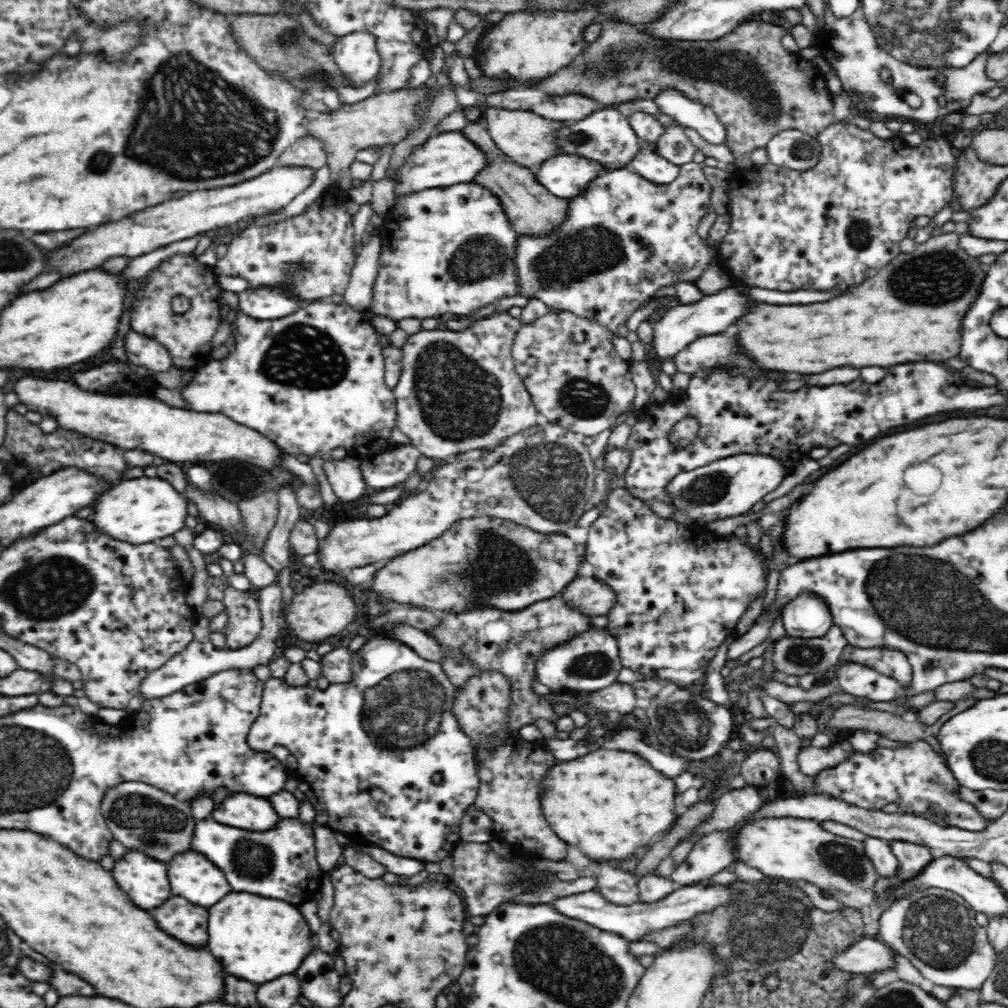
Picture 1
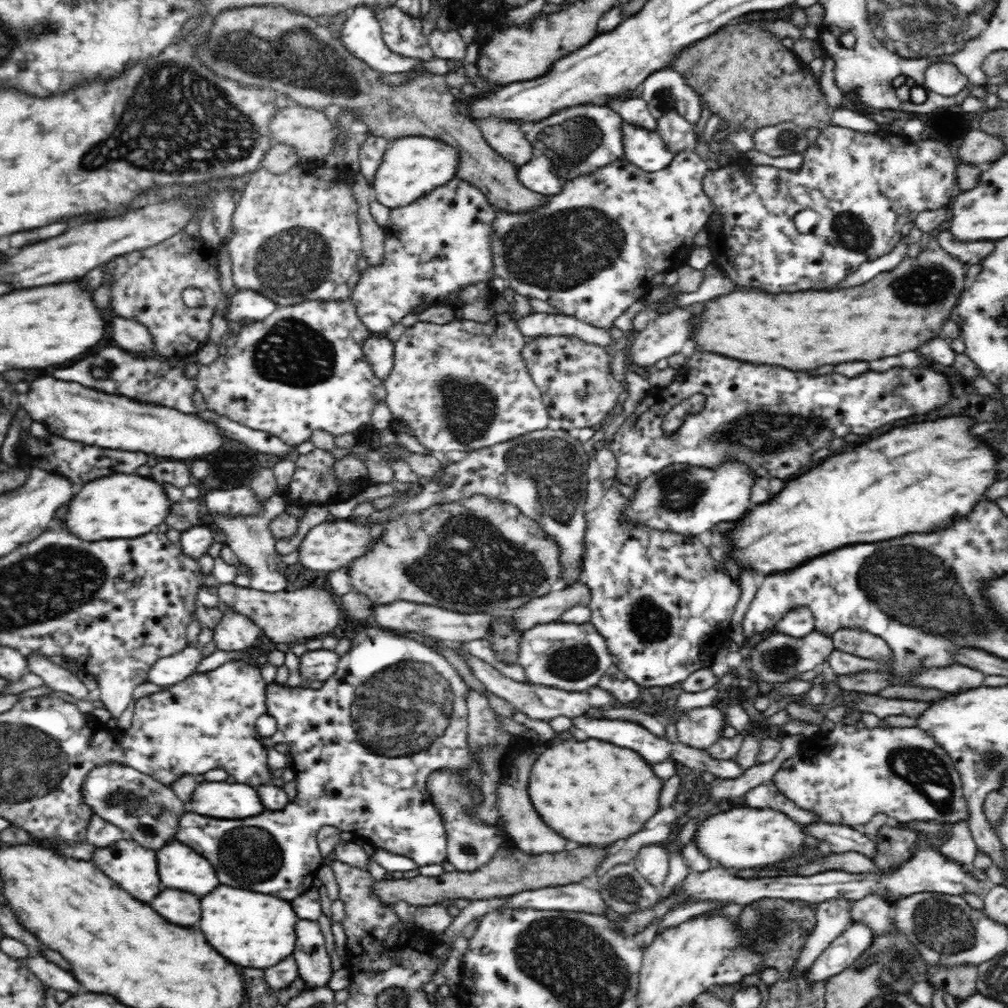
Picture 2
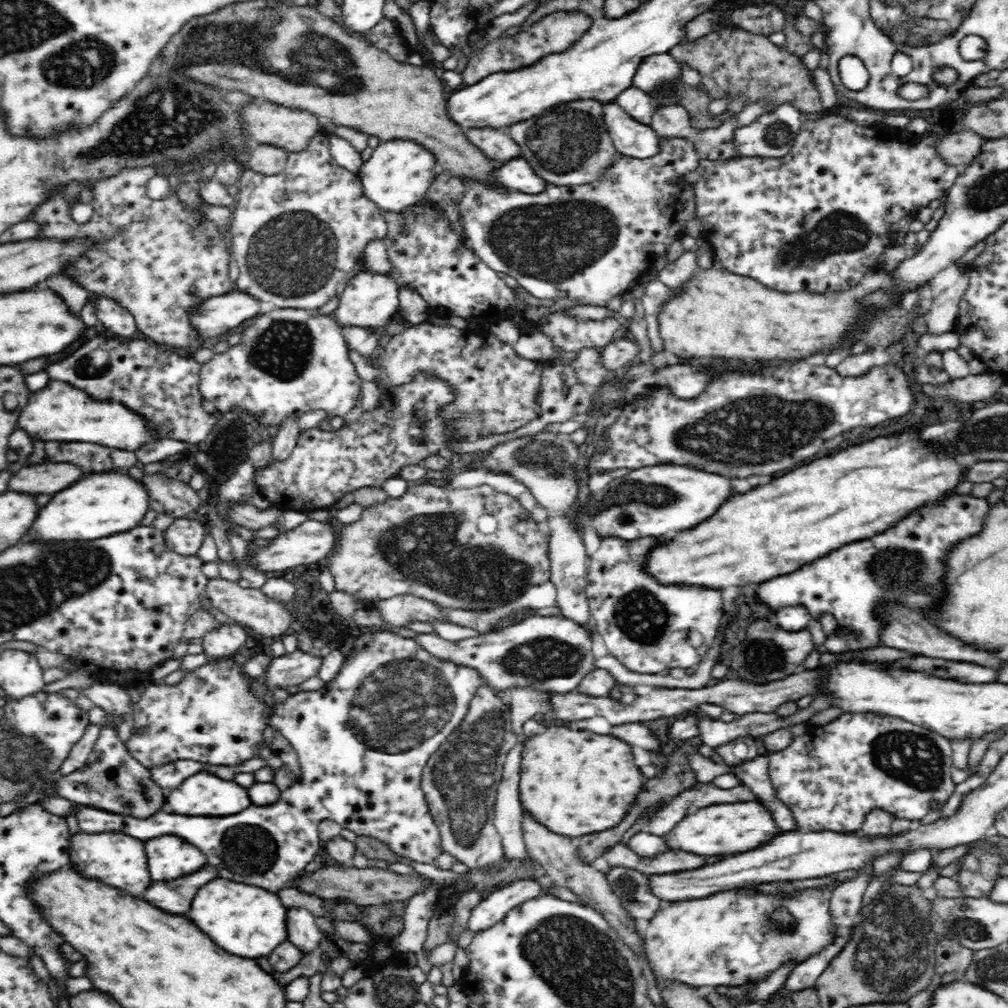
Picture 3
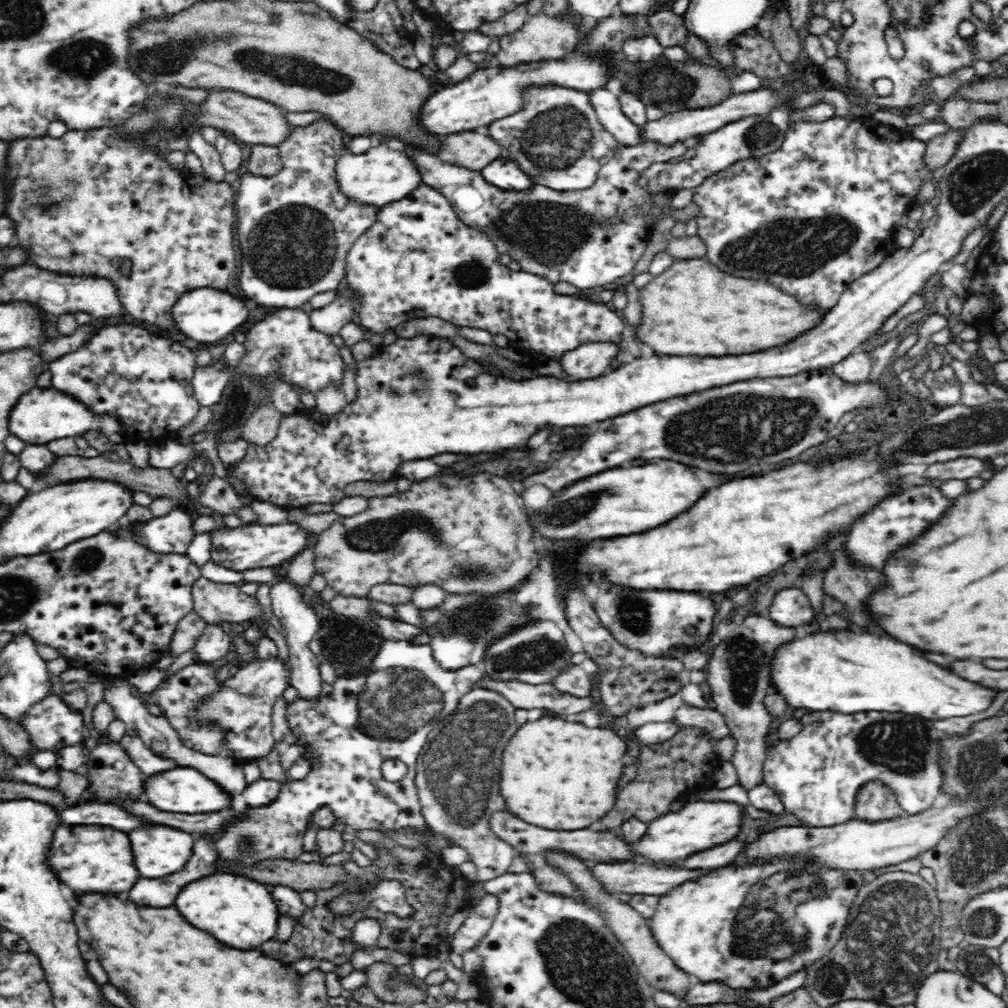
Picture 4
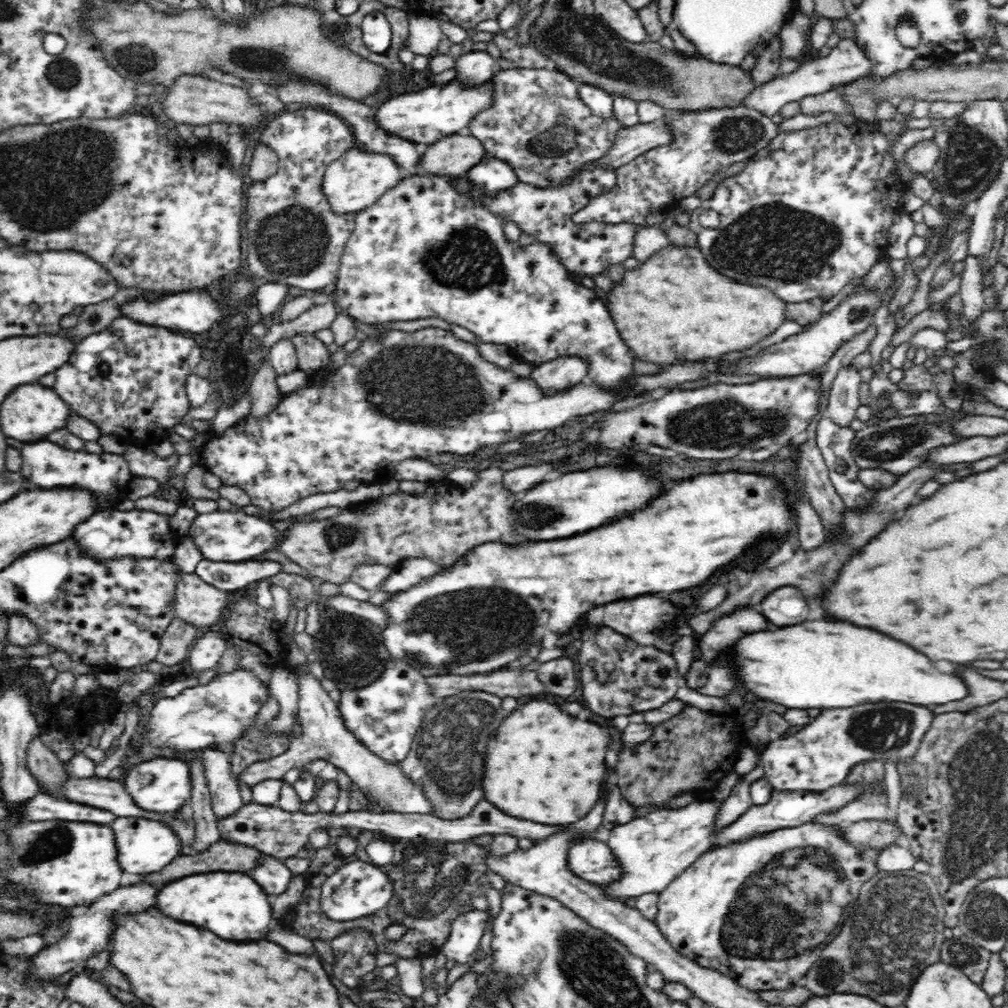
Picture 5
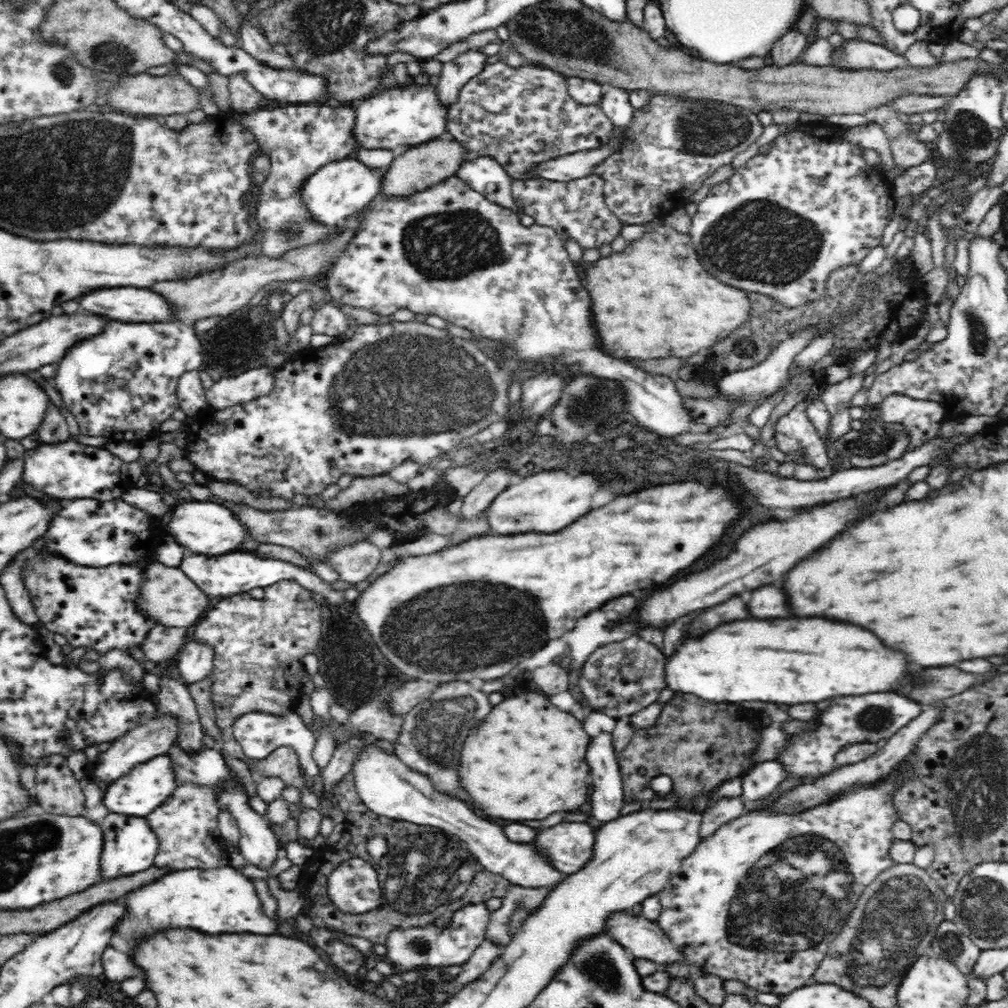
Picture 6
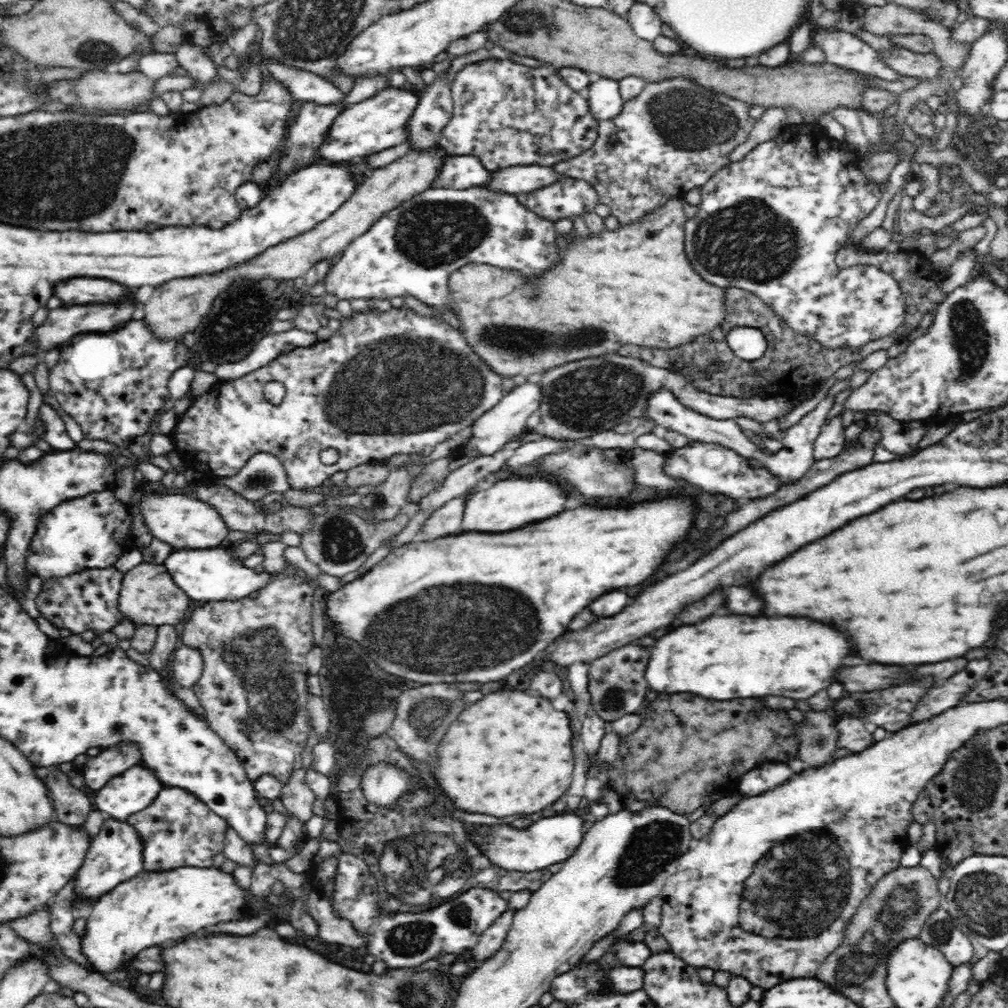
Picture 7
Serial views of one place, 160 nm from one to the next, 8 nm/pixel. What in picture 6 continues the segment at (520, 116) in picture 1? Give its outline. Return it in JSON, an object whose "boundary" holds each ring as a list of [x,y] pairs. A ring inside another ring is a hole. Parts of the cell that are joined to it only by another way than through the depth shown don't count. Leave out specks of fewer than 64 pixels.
{"boundary":[[[434,139],[424,144],[415,145],[406,152],[397,154],[386,174],[382,176],[382,196],[411,196],[426,191],[428,188],[457,174],[459,166],[469,158],[468,152],[457,140]]]}

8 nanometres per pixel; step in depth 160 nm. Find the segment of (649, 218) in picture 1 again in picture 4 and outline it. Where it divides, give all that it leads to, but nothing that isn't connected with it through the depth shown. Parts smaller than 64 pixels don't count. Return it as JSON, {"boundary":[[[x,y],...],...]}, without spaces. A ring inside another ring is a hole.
{"boundary":[[[382,136],[370,138],[377,144],[386,142],[406,149],[412,156],[411,159],[417,166],[423,182],[449,200],[462,223],[477,228],[480,232],[486,232],[500,255],[508,255],[512,263],[520,264],[524,271],[532,275],[544,277],[554,284],[567,282],[580,291],[591,288],[604,290],[607,284],[615,286],[629,278],[632,269],[642,258],[652,234],[652,226],[647,223],[647,216],[654,205],[662,203],[662,199],[659,202],[654,201],[650,191],[638,183],[638,176],[654,163],[679,159],[686,152],[686,145],[682,140],[676,140],[672,144],[648,140],[631,147],[619,146],[615,155],[602,165],[590,188],[578,191],[554,191],[547,186],[534,184],[532,188],[518,192],[502,191],[486,182],[481,171],[470,170],[450,162],[444,163],[438,154],[411,148],[399,141],[395,144],[394,140],[385,140]]]}

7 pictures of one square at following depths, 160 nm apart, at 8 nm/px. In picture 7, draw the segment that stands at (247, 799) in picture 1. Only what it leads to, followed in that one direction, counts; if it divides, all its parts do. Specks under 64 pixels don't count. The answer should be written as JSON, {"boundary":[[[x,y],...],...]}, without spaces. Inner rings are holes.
{"boundary":[[[134,766],[120,776],[114,776],[102,790],[96,792],[94,807],[107,817],[126,822],[130,816],[142,812],[163,789],[154,772]]]}

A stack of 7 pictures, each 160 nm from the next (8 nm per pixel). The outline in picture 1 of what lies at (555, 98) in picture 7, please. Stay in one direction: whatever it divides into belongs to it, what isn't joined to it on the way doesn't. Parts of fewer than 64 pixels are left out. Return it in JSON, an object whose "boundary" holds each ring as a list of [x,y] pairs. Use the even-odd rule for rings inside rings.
{"boundary":[[[600,108],[580,122],[574,122],[555,134],[558,148],[564,154],[577,154],[601,164],[607,170],[624,168],[639,153],[643,145],[641,138],[617,108]]]}

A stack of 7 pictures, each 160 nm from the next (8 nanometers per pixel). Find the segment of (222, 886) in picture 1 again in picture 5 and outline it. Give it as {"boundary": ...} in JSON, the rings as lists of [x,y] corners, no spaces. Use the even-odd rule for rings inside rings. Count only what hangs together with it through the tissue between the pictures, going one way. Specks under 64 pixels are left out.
{"boundary":[[[118,817],[118,820],[111,824],[111,830],[116,836],[117,862],[123,872],[141,875],[160,872],[164,866],[168,866],[178,856],[178,844],[174,844],[178,842],[178,836],[170,836],[174,832],[167,826],[167,823],[145,820],[142,817]]]}

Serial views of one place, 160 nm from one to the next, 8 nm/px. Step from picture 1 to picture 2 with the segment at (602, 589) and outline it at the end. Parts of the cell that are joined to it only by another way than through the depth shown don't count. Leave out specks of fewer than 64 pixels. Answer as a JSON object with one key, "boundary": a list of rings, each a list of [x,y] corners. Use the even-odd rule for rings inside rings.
{"boundary":[[[575,581],[573,584],[568,584],[564,590],[550,592],[549,594],[546,594],[546,596],[542,596],[542,598],[534,598],[534,600],[530,600],[526,606],[514,610],[514,614],[512,614],[511,618],[513,618],[515,627],[518,630],[527,631],[537,624],[546,624],[560,620],[562,614],[566,613],[573,607],[580,605],[583,601],[589,601],[587,605],[588,607],[590,602],[592,602],[592,593],[590,593],[590,589],[582,581]]]}

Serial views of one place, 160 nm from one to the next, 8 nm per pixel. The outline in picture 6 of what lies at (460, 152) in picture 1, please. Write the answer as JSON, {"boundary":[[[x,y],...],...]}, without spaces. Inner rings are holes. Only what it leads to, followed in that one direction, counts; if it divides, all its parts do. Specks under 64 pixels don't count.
{"boundary":[[[354,155],[329,162],[306,179],[302,188],[302,199],[314,220],[327,226],[335,226],[376,200],[376,196],[382,192],[381,182],[385,174],[386,170],[370,168]]]}

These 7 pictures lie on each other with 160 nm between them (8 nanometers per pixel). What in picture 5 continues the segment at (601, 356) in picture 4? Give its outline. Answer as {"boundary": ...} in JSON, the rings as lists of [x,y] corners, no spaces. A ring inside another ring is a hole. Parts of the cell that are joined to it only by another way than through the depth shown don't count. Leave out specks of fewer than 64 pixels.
{"boundary":[[[560,356],[558,359],[535,366],[530,377],[539,390],[560,391],[585,382],[588,379],[588,371],[589,364],[579,356]]]}

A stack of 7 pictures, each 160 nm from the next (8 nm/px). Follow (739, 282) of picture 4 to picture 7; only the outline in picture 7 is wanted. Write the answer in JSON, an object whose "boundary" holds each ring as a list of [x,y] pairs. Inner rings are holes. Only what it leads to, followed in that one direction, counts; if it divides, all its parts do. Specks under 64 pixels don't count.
{"boundary":[[[672,197],[666,204],[654,208],[650,213],[646,213],[638,221],[630,223],[630,226],[622,226],[616,232],[604,232],[600,236],[590,236],[588,240],[574,238],[566,250],[562,250],[562,262],[548,274],[544,274],[540,280],[524,282],[516,272],[504,272],[496,270],[492,266],[478,266],[478,264],[468,264],[460,270],[456,270],[450,276],[450,290],[452,290],[452,302],[456,308],[456,318],[460,318],[460,332],[464,332],[464,338],[468,338],[468,344],[474,348],[474,352],[495,372],[504,376],[530,376],[530,374],[542,373],[542,370],[554,368],[573,360],[582,360],[587,356],[602,356],[606,353],[615,354],[618,348],[626,344],[636,344],[636,346],[646,346],[646,348],[674,348],[692,342],[696,336],[712,332],[716,326],[720,326],[726,318],[726,306],[724,306],[724,292],[720,288],[714,288],[712,284],[706,284],[700,276],[694,276],[694,268],[690,268],[691,262],[687,259],[685,251],[685,222],[684,217],[685,202],[681,197]]]}

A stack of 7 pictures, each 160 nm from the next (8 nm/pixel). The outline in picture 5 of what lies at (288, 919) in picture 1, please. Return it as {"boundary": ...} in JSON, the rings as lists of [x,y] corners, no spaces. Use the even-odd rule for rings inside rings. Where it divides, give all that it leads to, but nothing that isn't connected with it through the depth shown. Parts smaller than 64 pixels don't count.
{"boundary":[[[215,870],[194,876],[186,876],[182,880],[170,882],[164,886],[158,894],[158,908],[166,914],[172,916],[174,920],[180,922],[190,922],[202,928],[212,930],[224,940],[262,940],[268,934],[268,924],[272,921],[272,907],[269,903],[269,895],[252,877],[246,873],[226,872]]]}

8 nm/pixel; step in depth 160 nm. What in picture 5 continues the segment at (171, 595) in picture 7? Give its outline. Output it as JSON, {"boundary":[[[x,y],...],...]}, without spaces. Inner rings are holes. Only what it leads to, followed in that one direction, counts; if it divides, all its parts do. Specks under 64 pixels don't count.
{"boundary":[[[184,573],[174,593],[175,616],[195,627],[210,626],[228,610],[233,595],[204,582],[195,573]]]}

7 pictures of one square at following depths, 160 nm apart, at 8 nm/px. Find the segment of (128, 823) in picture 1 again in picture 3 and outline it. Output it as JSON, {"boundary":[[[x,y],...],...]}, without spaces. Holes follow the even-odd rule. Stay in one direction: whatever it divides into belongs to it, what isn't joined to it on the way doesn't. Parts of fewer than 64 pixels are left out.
{"boundary":[[[102,726],[86,763],[71,774],[62,775],[55,789],[60,797],[76,802],[79,806],[132,816],[137,820],[146,820],[156,812],[167,810],[166,790],[154,782],[150,769],[126,751],[124,741],[117,735],[116,729],[106,726]]]}

